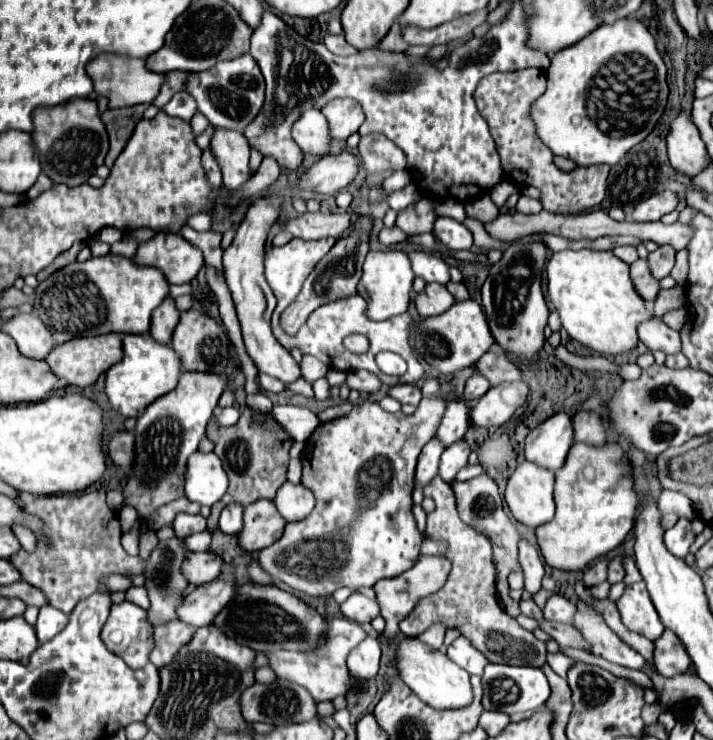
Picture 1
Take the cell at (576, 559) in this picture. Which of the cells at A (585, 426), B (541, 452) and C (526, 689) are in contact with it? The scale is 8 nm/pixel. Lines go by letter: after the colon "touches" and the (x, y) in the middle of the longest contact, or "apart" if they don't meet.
A: touches (589, 445)
B: touches (565, 459)
C: apart

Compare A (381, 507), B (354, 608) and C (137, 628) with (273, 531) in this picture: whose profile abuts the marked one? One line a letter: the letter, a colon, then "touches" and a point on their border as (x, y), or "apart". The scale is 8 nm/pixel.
A: touches (276, 540)
B: apart
C: apart

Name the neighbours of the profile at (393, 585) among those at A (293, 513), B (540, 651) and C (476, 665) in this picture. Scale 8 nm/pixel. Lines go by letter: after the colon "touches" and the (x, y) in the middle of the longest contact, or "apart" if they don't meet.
A: apart
B: touches (431, 593)
C: apart

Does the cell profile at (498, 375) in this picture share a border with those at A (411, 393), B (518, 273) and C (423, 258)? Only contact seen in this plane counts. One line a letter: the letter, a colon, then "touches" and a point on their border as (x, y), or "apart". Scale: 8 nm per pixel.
A: apart
B: touches (502, 349)
C: apart

